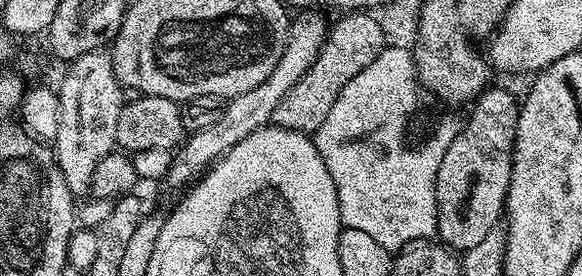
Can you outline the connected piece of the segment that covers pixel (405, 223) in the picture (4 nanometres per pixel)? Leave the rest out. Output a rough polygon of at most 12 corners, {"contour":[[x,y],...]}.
{"contour":[[387,45],[312,135],[343,228],[392,253],[437,236],[436,173],[419,147],[411,48]]}

